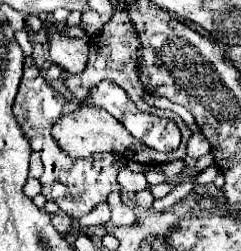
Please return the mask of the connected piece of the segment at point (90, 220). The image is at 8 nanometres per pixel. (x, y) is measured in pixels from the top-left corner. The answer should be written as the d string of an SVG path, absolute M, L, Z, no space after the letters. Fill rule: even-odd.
M103 202L103 204L97 204L87 216L83 216L81 220L73 220L73 228L79 230L83 226L99 226L99 224L105 224L111 220L111 210L109 210L109 204Z

